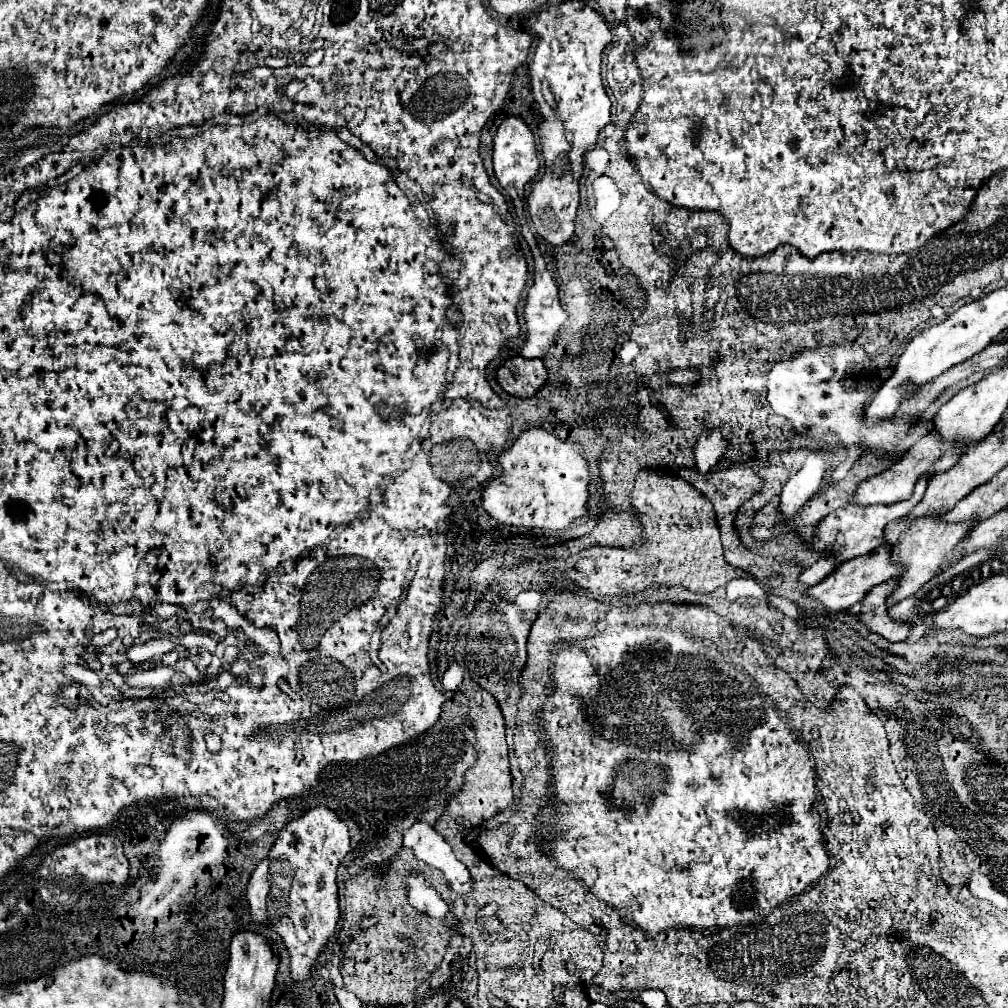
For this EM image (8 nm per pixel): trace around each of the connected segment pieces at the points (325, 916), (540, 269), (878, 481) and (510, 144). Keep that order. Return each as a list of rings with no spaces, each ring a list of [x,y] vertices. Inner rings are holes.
[[[312,807],[282,827],[268,857],[248,881],[246,897],[252,919],[282,937],[290,953],[290,977],[294,983],[310,979],[312,965],[336,931],[340,919],[336,873],[348,853],[348,841],[348,827],[332,809]]]
[[[524,229],[522,235],[524,235],[526,243],[528,243],[530,249],[532,249],[532,257],[534,257],[534,283],[532,283],[532,287],[530,287],[530,291],[528,291],[526,309],[524,309],[526,327],[528,327],[528,337],[526,337],[526,343],[522,345],[522,351],[520,351],[520,353],[522,353],[526,359],[544,359],[544,357],[548,355],[548,349],[554,345],[554,339],[556,339],[556,335],[558,335],[560,325],[566,321],[568,315],[566,315],[566,311],[564,311],[562,305],[560,305],[558,287],[556,287],[552,275],[550,275],[548,269],[546,269],[546,263],[544,263],[544,259],[542,259],[542,253],[540,253],[540,249],[538,249],[538,245],[536,245],[534,235],[532,235],[532,233],[526,233],[526,229]]]
[[[928,433],[924,439],[914,443],[906,453],[902,453],[900,459],[894,465],[890,465],[886,471],[862,481],[858,485],[858,489],[854,491],[854,495],[850,497],[850,503],[854,503],[854,505],[876,505],[876,503],[892,505],[902,499],[908,499],[912,495],[918,479],[944,473],[956,463],[956,457],[960,457],[962,449],[950,449],[950,447],[952,445],[948,445],[948,447],[940,445],[940,441],[936,441],[936,433]]]
[[[508,117],[502,121],[502,125],[496,131],[494,137],[494,173],[496,179],[500,181],[502,189],[512,197],[514,209],[518,219],[524,223],[524,189],[526,185],[538,175],[540,169],[540,161],[538,161],[538,151],[536,151],[536,139],[532,129],[528,127],[528,123],[522,117]]]

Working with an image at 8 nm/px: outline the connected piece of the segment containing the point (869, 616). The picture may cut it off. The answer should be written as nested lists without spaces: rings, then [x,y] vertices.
[[[890,579],[886,583],[880,583],[876,587],[872,587],[864,599],[862,599],[862,609],[858,613],[858,619],[872,631],[882,635],[884,639],[888,639],[890,643],[898,643],[904,641],[906,635],[910,633],[912,625],[896,625],[890,617],[888,617],[888,609],[884,607],[884,597],[892,587],[896,587],[896,581]]]

